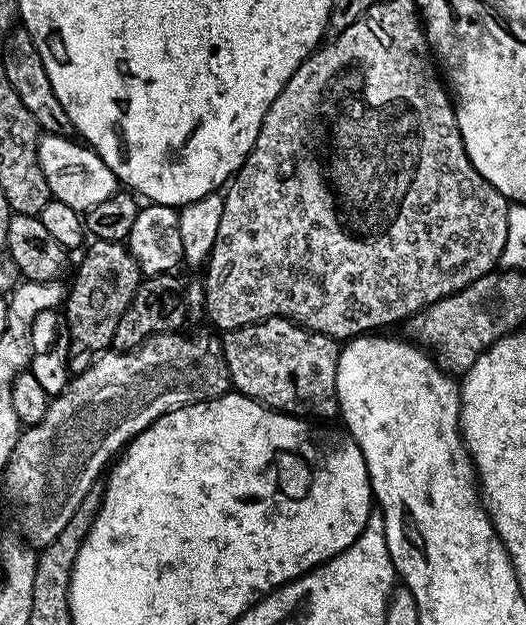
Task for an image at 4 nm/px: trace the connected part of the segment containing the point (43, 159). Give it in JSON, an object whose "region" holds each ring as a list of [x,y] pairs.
{"region":[[[44,134],[37,143],[37,150],[50,196],[66,203],[67,207],[84,211],[95,207],[95,203],[103,203],[103,199],[118,192],[119,182],[111,167],[107,167],[101,156],[80,140]]]}

